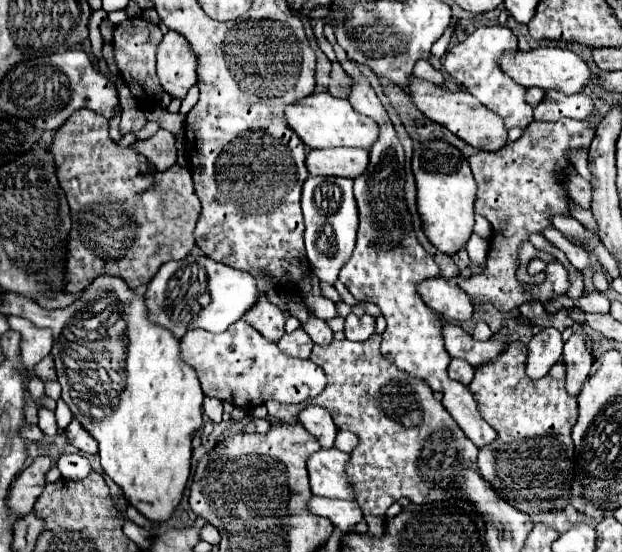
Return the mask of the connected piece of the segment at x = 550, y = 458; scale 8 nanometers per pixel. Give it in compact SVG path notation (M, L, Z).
M520 341L508 343L502 355L494 361L476 367L476 375L468 389L478 401L482 417L494 427L498 437L480 449L476 465L478 473L490 483L490 487L514 509L526 515L538 515L546 511L558 511L570 505L570 491L574 481L574 441L570 437L574 421L578 417L576 397L566 393L566 365L556 363L542 379L530 379L526 375L528 349Z

